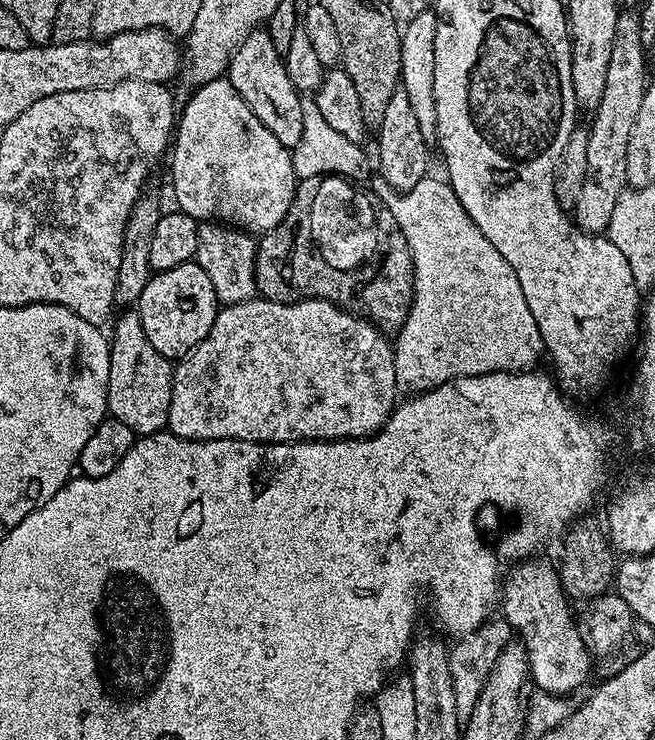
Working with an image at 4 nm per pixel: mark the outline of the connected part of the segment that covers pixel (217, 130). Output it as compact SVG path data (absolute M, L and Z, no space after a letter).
M227 78L216 79L193 91L183 103L174 130L174 143L170 148L172 156L172 188L181 209L198 222L208 222L217 216L225 225L247 230L252 234L279 229L285 223L284 215L292 204L292 188L288 185L288 171L294 167L290 149L282 146L262 122L246 106L246 102L234 90Z

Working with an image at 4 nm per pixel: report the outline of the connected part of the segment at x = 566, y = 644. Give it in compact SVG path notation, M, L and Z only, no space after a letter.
M532 558L521 563L512 573L505 575L502 580L502 608L504 604L503 619L508 621L513 633L523 644L528 655L528 670L531 681L537 684L539 691L544 694L569 694L575 688L580 688L588 680L592 672L593 653L590 651L585 633L581 625L572 617L573 605L564 593L560 584L560 574L555 567L552 568L541 558Z

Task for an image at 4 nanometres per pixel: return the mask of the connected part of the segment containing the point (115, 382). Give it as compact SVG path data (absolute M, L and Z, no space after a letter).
M124 310L115 317L116 329L110 332L110 382L108 383L108 416L130 426L137 437L149 436L167 429L172 393L174 364L158 354L142 330L139 311Z

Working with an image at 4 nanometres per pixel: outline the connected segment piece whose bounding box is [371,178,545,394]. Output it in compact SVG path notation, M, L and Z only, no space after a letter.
M376 178L376 181L372 184L373 189L371 188L375 199L381 205L384 203L392 211L392 216L396 219L396 224L400 227L400 232L404 235L405 242L408 243L409 254L407 255L414 264L412 305L408 311L406 322L400 327L399 333L394 340L394 351L396 353L394 378L396 379L397 389L401 393L408 392L404 394L428 392L432 388L438 387L439 384L450 382L455 376L481 376L482 374L490 374L491 372L523 372L531 369L535 365L532 363L539 358L540 352L542 356L542 353L545 351L545 346L538 330L538 322L534 322L534 314L530 314L530 306L526 306L526 294L522 294L522 286L518 282L518 278L514 274L510 262L506 262L506 258L502 258L502 254L485 238L482 230L478 230L478 226L466 214L462 202L454 194L451 184L445 182L443 179L440 179L441 181L432 179L425 178L419 180L412 188L396 191L383 178Z

